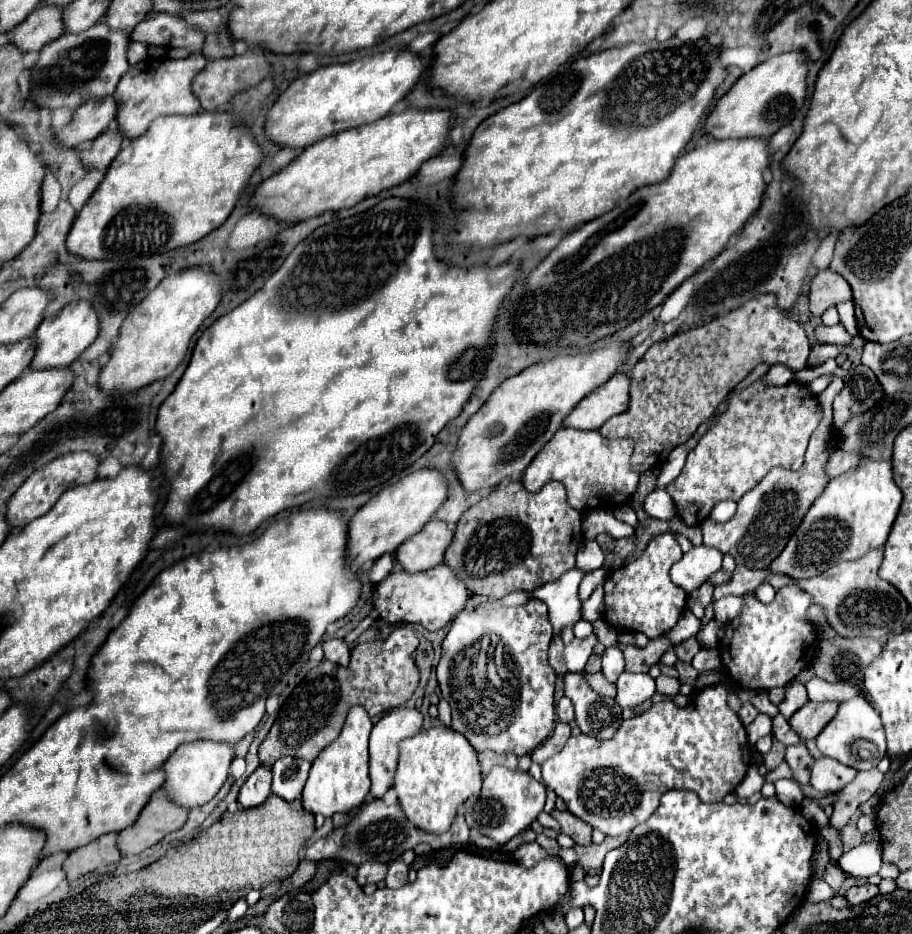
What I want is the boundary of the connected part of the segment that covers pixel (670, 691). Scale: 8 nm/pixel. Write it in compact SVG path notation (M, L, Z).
M658 676L656 678L656 692L658 694L676 696L678 690L680 690L680 682L676 678L668 678L668 676Z

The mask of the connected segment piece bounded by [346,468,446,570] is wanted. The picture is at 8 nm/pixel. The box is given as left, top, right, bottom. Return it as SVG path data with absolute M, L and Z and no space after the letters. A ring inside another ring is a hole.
M416 470L398 482L382 488L372 496L348 522L346 560L350 570L360 570L366 562L374 562L384 554L396 552L396 548L414 536L430 520L430 516L446 500L446 482L438 470Z

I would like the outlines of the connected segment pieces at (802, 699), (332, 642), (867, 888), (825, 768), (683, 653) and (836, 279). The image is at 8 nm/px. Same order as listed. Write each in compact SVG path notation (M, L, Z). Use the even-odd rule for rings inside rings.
M790 682L790 684L786 686L786 698L784 698L784 702L782 702L778 708L780 708L780 714L782 714L784 718L790 718L790 716L792 716L798 708L802 708L806 702L808 702L808 692L806 692L804 684L800 684L800 682Z
M328 638L322 642L324 648L324 658L338 664L338 666L346 666L350 660L350 648L344 644L344 640L340 638Z
M860 884L860 886L852 886L852 888L846 892L846 900L848 900L852 906L858 906L858 904L864 904L864 902L872 900L876 894L878 894L878 886Z
M820 758L814 762L812 766L812 778L810 784L818 790L818 792L838 792L842 790L846 784L850 784L854 780L858 772L850 766L840 764L838 760L832 758Z
M688 638L680 644L676 644L674 650L676 650L676 656L678 656L680 662L692 662L692 656L700 650L700 644L698 644L696 638Z
M820 270L810 282L810 312L814 316L822 316L828 308L852 300L850 284L832 270Z

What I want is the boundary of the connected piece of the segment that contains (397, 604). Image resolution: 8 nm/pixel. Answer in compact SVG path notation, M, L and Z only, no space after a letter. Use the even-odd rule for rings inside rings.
M438 564L426 572L408 574L408 572L390 572L382 582L376 584L376 600L374 608L380 618L388 624L398 622L414 622L422 624L426 630L444 628L460 610L464 610L470 592L458 578L454 578L452 570L446 564Z

